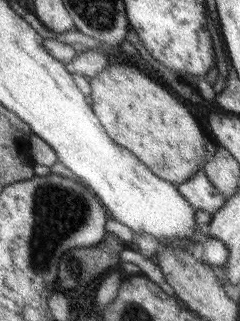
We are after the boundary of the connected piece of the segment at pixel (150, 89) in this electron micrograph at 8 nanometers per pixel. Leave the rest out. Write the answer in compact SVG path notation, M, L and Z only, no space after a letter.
M130 63L110 64L96 76L91 77L90 83L90 105L100 118L101 124L108 130L109 136L145 162L159 178L173 182L176 186L186 182L200 171L200 160L206 153L204 131L200 123L188 113L188 109L180 105L164 87L160 87L156 81L152 81L142 71L130 67Z

